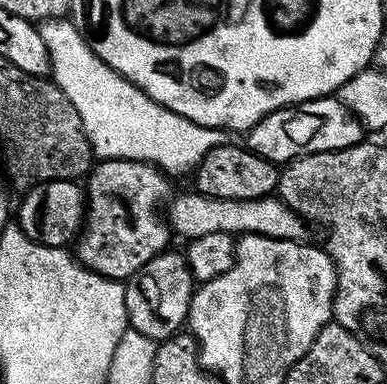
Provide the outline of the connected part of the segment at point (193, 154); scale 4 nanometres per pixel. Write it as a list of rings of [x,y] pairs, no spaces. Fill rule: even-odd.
[[[57,18],[43,21],[39,25],[42,42],[50,54],[50,76],[74,102],[78,118],[86,130],[92,151],[106,160],[140,160],[153,164],[165,173],[184,172],[195,169],[201,158],[211,148],[225,143],[226,136],[219,128],[198,126],[182,114],[166,110],[151,100],[136,84],[117,74],[84,41],[84,35],[72,25],[71,19]]]

